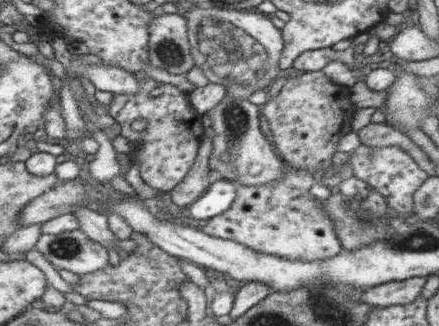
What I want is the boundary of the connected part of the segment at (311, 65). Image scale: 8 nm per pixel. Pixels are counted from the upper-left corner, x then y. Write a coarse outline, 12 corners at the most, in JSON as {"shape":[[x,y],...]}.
{"shape":[[332,47],[304,51],[293,62],[296,73],[322,70],[332,61],[354,68],[355,51]]}

